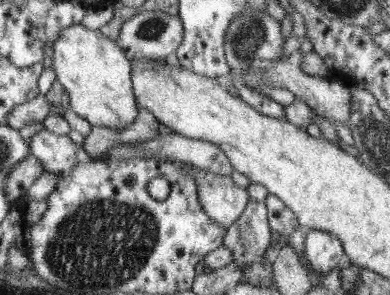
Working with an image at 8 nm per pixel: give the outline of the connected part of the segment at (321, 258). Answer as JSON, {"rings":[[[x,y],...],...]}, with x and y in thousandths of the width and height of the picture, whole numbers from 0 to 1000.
{"rings":[[[790,780],[782,817],[779,878],[787,908],[841,929],[885,875],[877,820],[821,780]]]}

